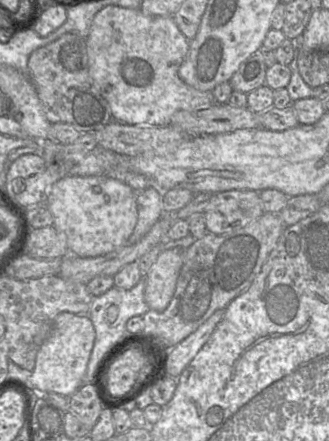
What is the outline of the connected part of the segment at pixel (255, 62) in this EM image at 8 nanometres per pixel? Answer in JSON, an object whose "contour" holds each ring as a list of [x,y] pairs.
{"contour":[[[262,51],[254,52],[231,77],[232,89],[248,94],[259,88],[265,84],[266,69]]]}

